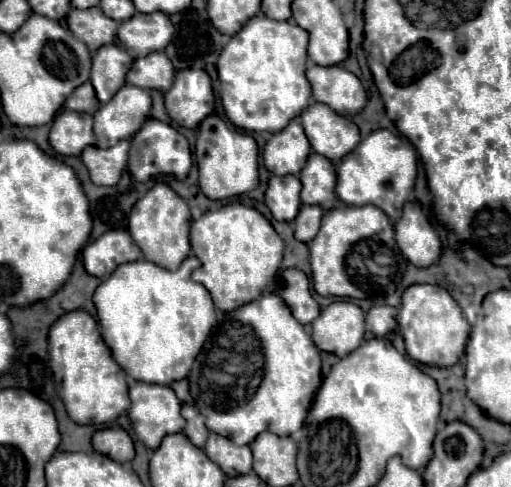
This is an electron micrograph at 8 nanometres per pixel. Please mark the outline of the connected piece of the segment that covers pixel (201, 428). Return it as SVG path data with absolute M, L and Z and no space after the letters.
M183 404L183 418L185 418L185 428L183 432L189 436L189 440L193 440L193 444L197 444L197 448L203 448L209 430L205 426L205 416L201 416L201 412L197 412L195 406L191 404Z

